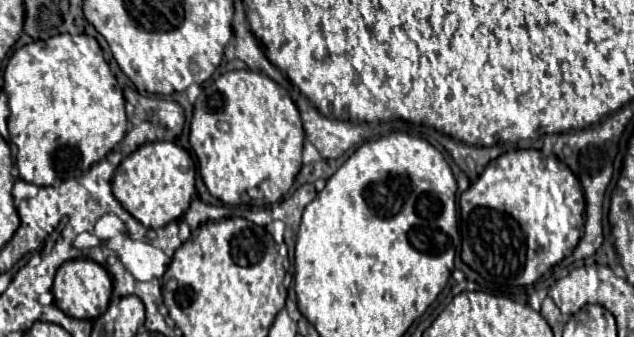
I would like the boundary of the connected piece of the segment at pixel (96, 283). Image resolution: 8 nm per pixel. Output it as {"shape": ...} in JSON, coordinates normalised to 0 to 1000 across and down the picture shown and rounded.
{"shape":[[[115,769],[115,774],[99,780],[90,798],[90,816],[87,816],[87,840],[80,852],[80,869],[87,881],[84,899],[103,935],[118,941],[118,947],[147,953],[156,935],[162,935],[162,923],[172,905],[172,881],[175,881],[175,822],[172,822],[172,810],[156,780],[150,780],[144,769]]]}

